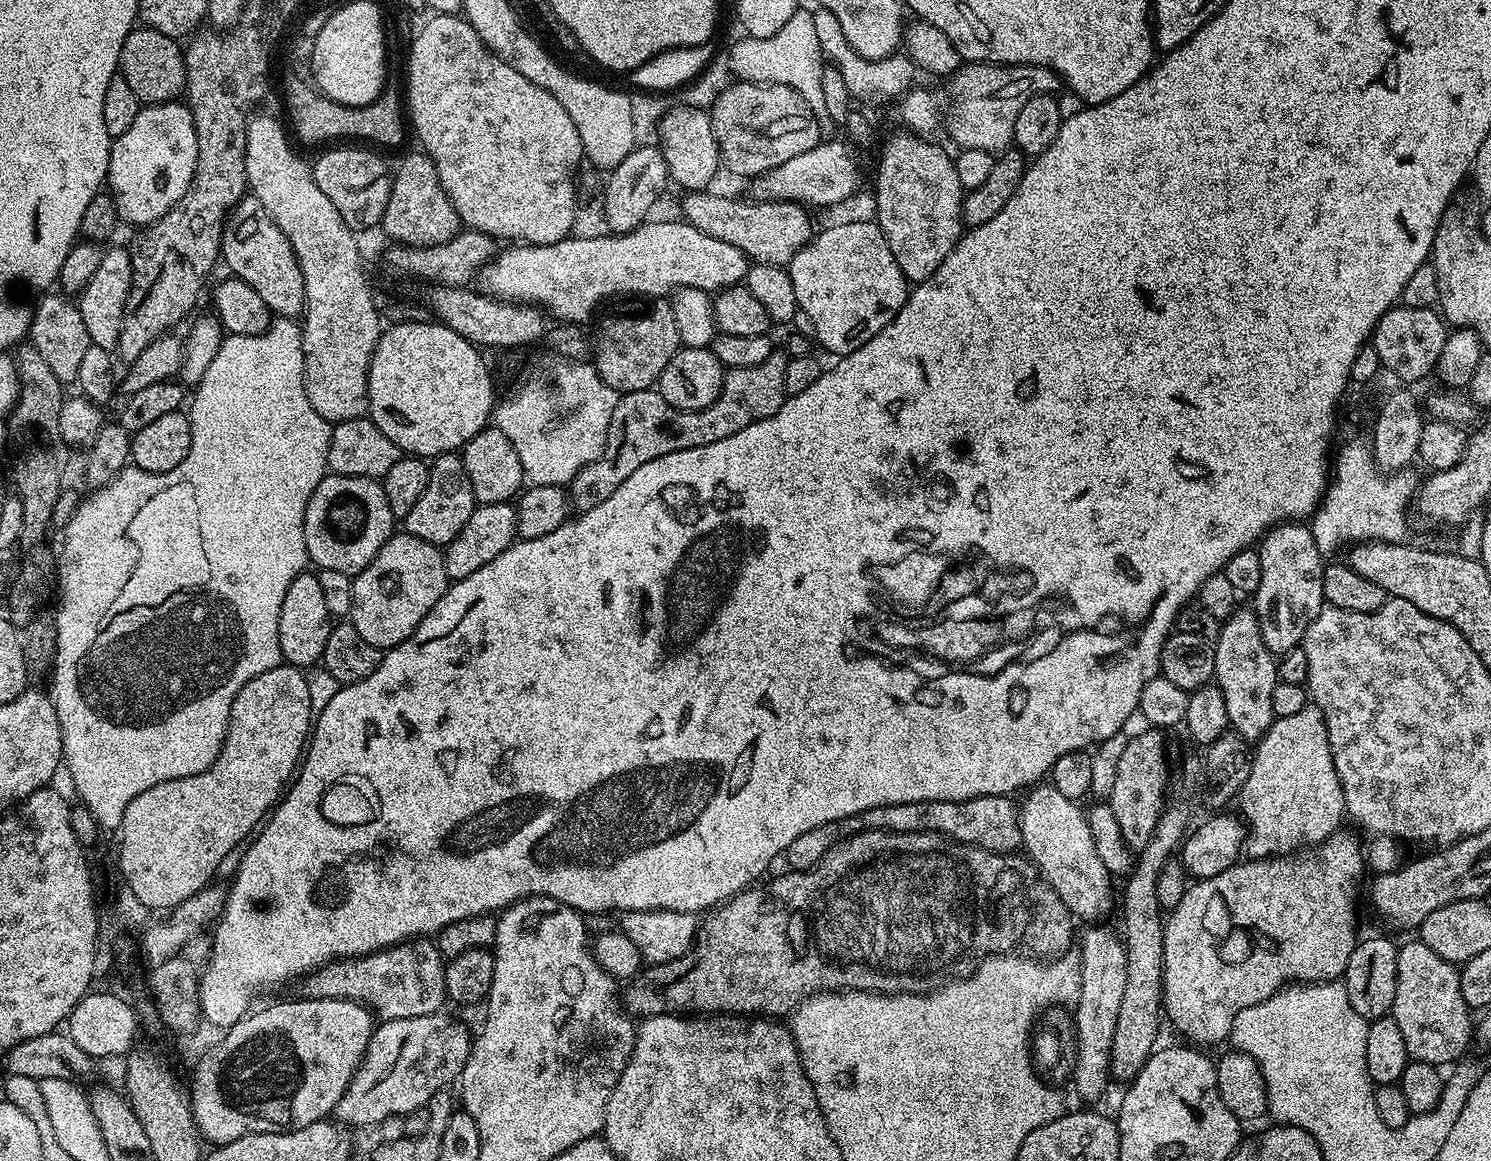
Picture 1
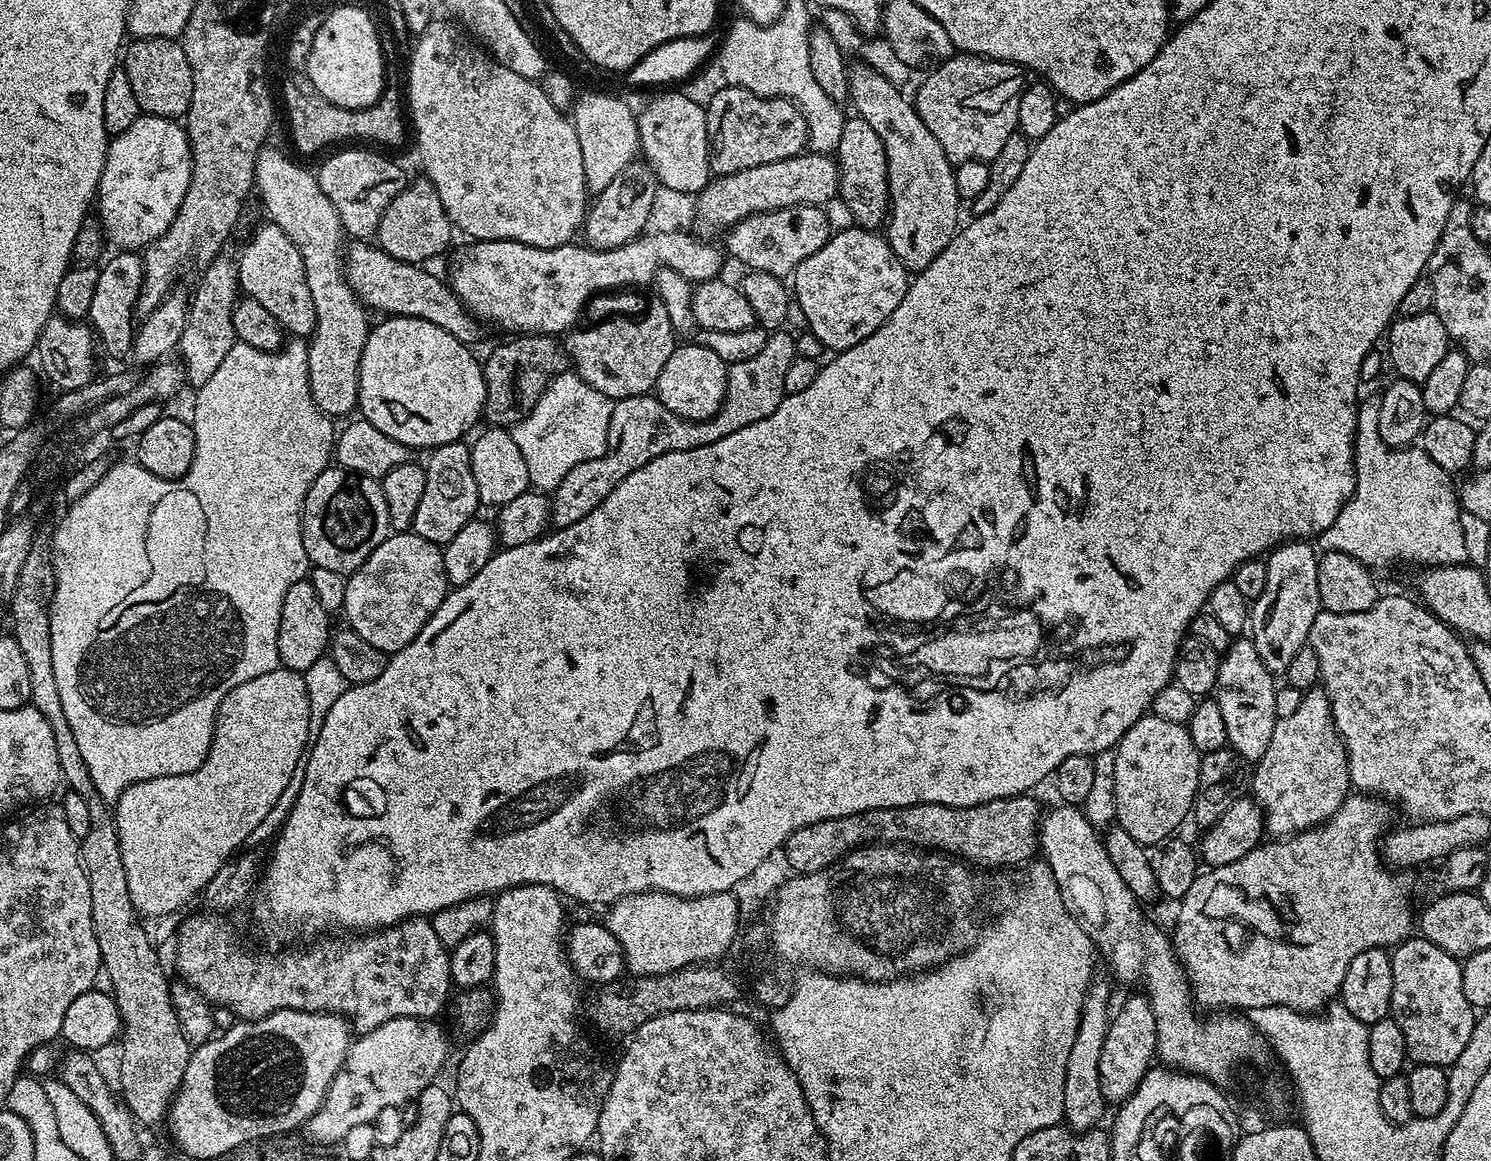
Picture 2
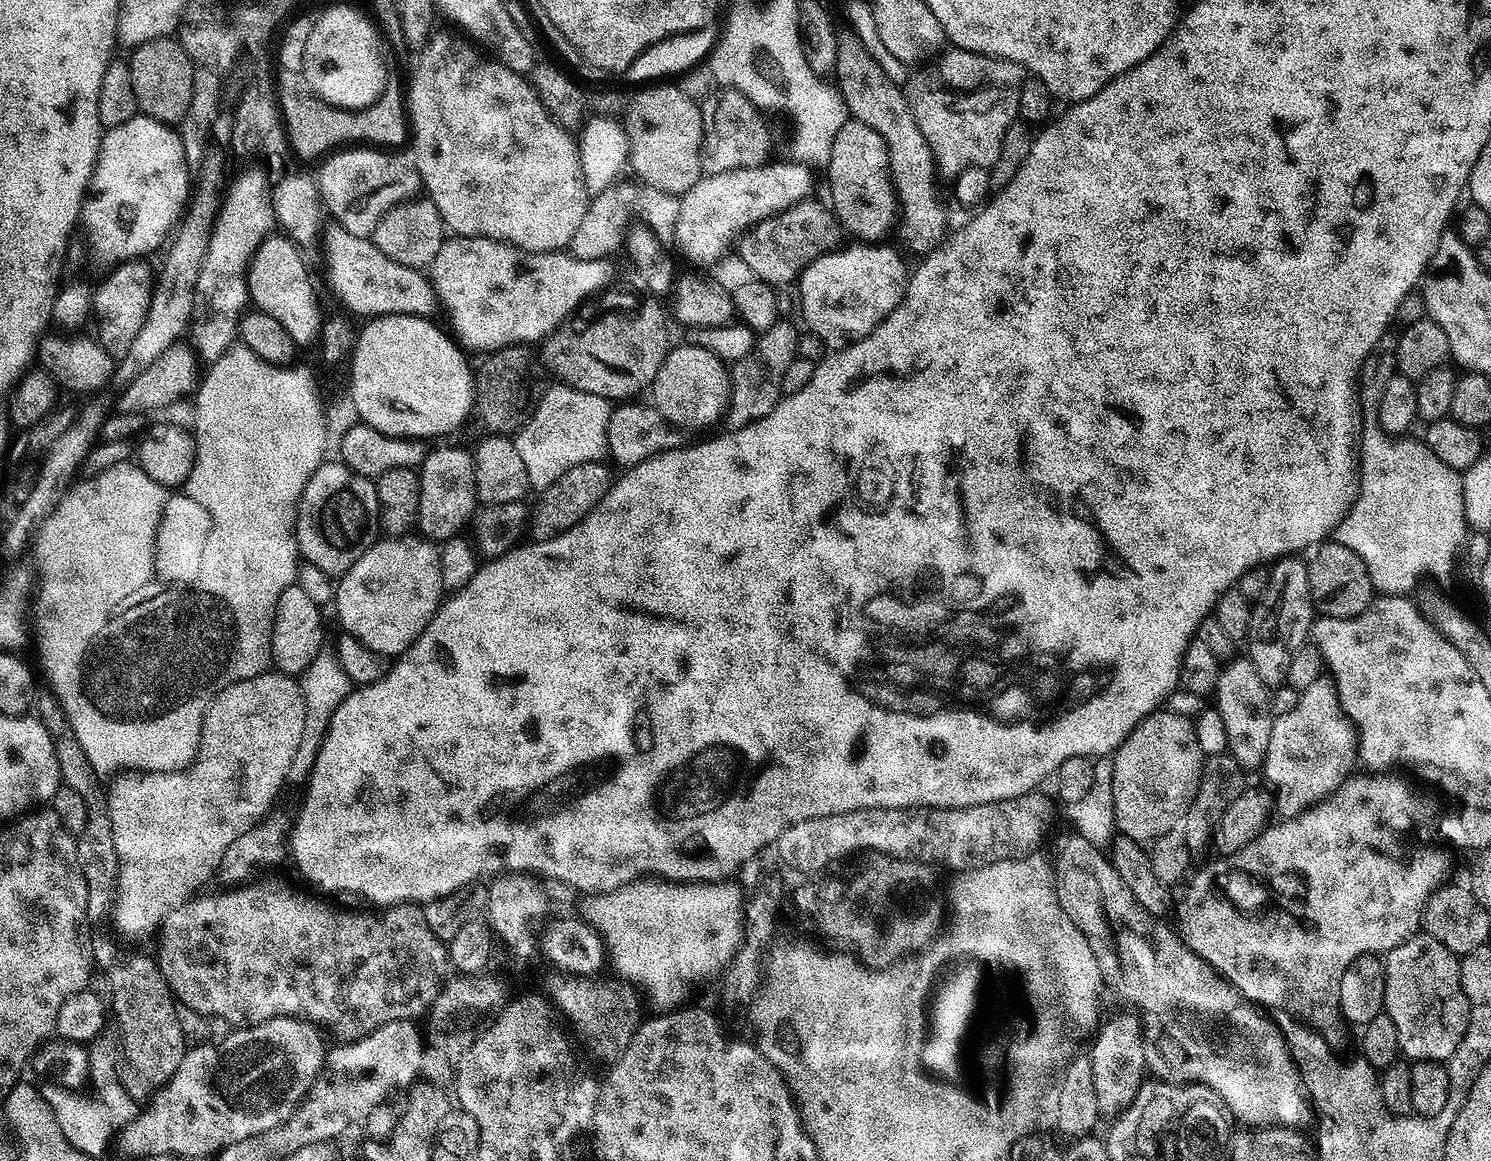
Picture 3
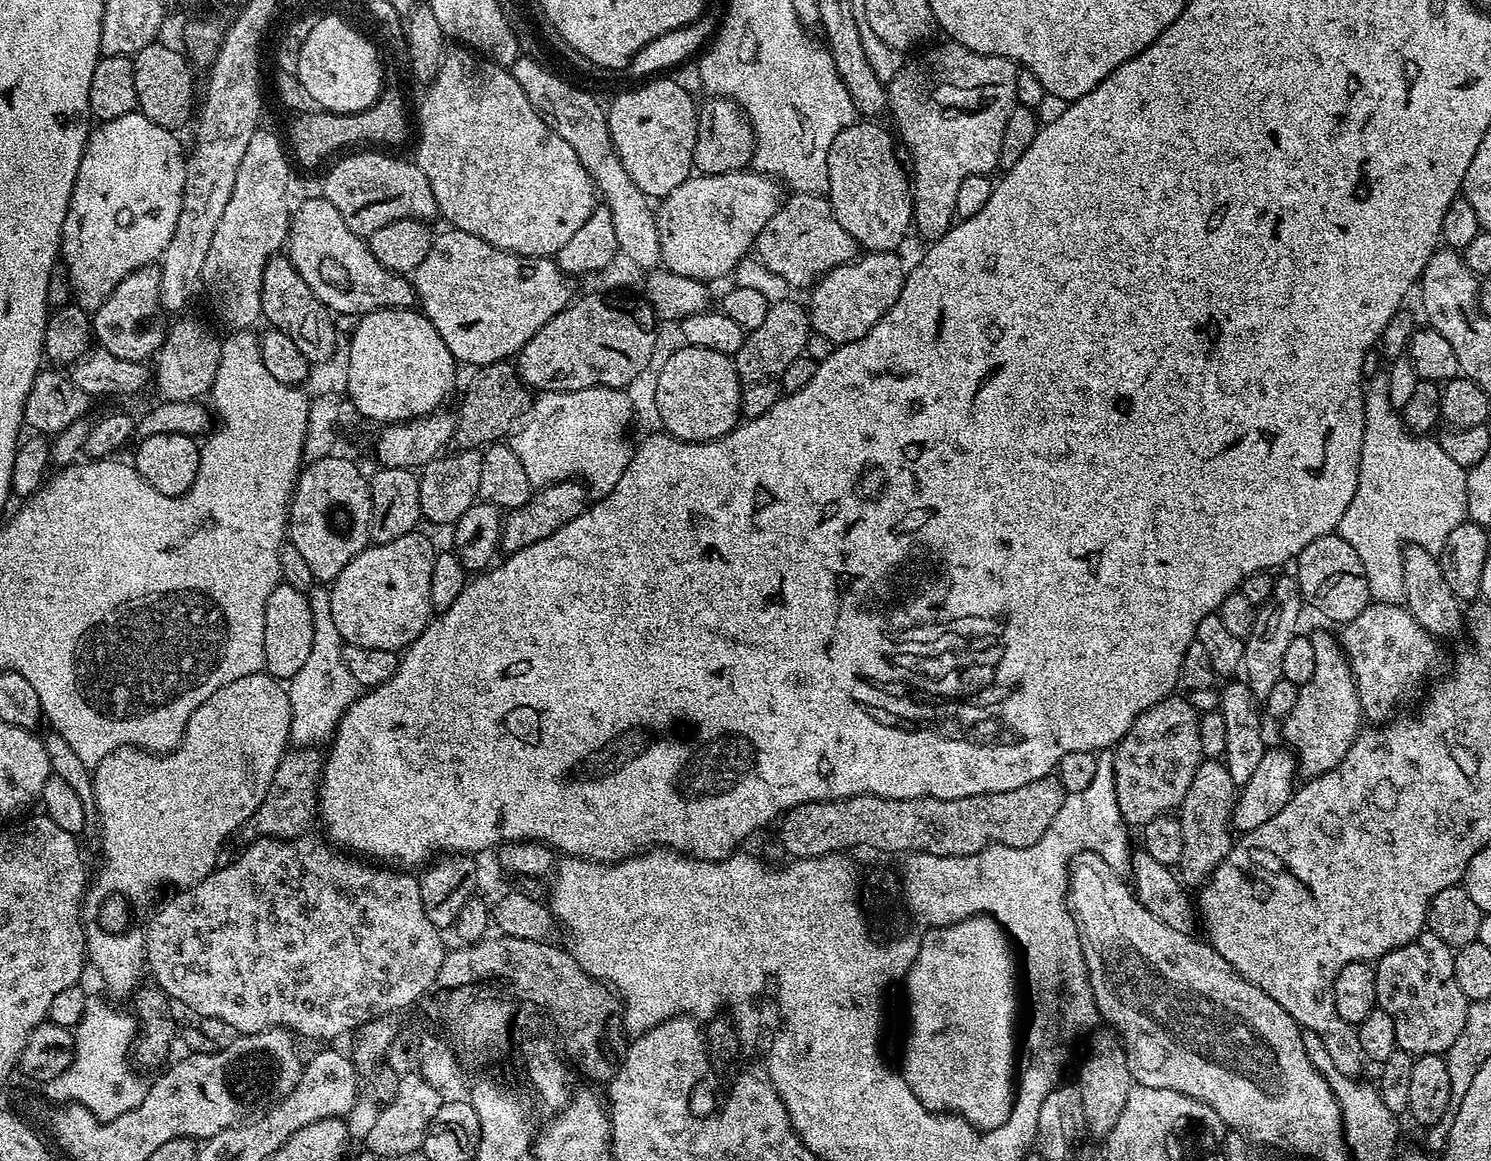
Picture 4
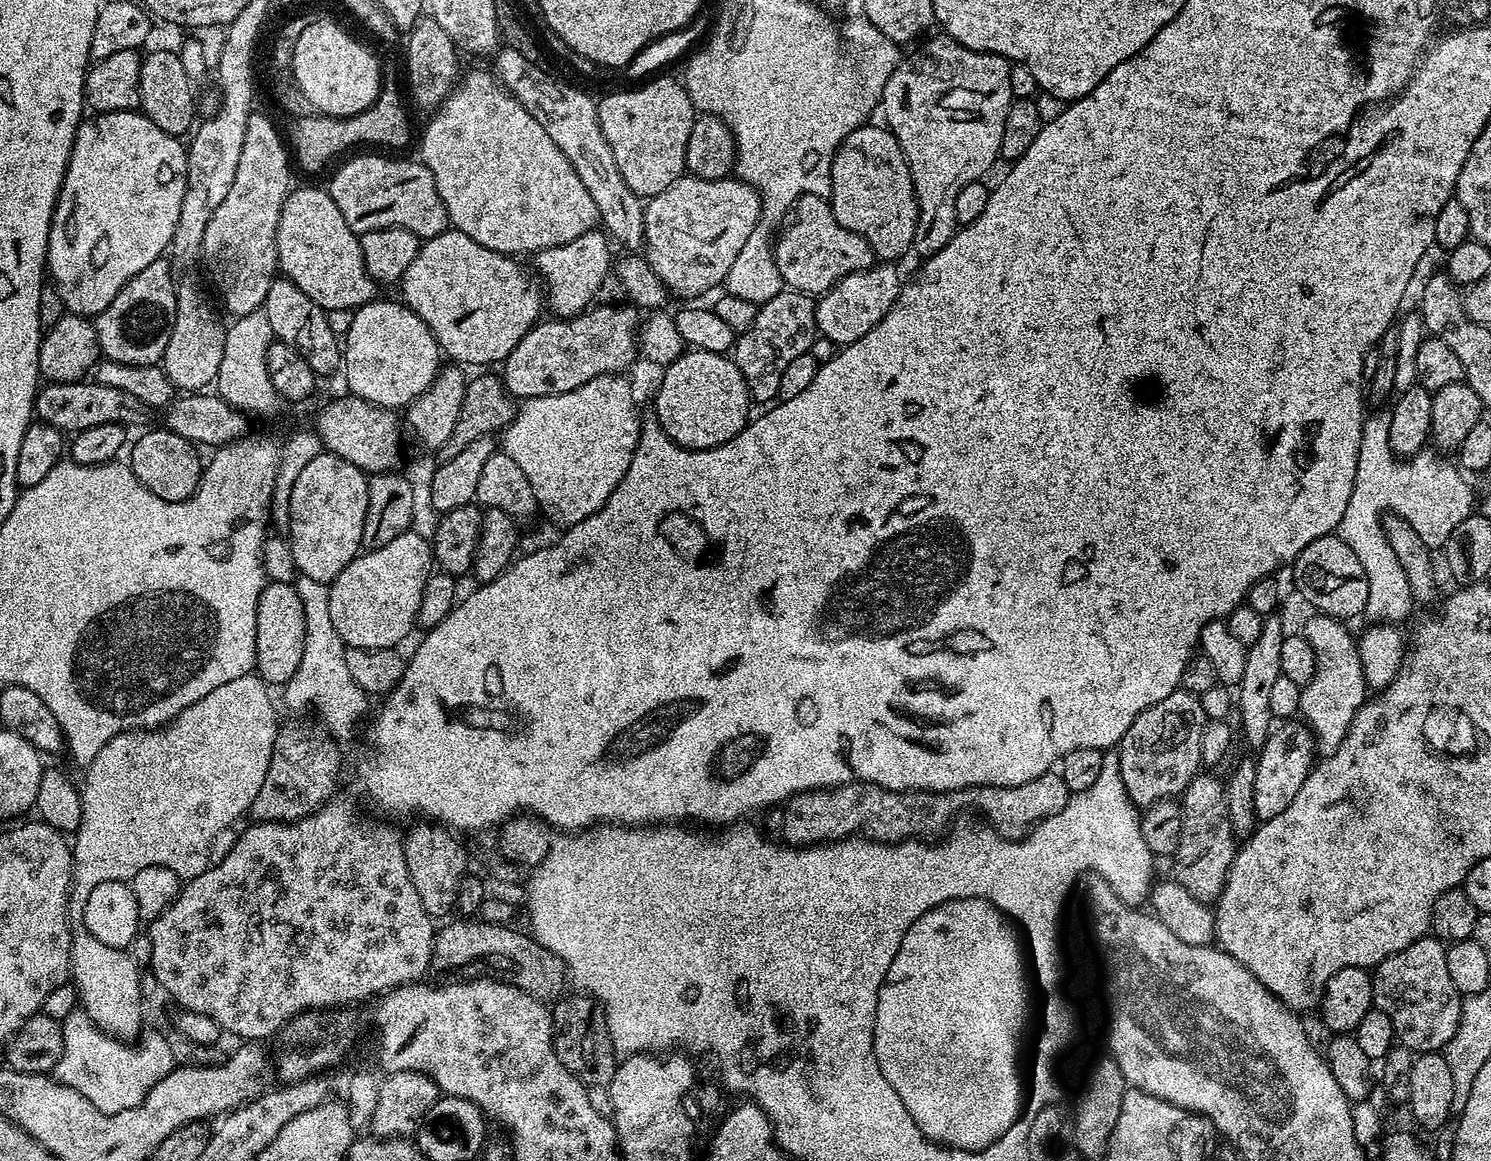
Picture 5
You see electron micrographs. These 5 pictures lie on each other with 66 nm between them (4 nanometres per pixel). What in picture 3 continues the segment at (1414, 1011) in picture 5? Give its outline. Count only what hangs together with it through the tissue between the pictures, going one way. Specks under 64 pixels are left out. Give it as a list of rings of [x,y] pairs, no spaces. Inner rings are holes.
[[[1417,934],[1402,942],[1402,946],[1394,946],[1394,950],[1383,957],[1383,961],[1383,1012],[1398,1030],[1400,1056],[1412,1062],[1447,1062],[1454,1050],[1458,1050],[1462,1034],[1466,1034],[1466,1026],[1474,1007],[1462,991],[1458,957],[1446,950],[1446,946],[1438,942],[1438,938]]]

